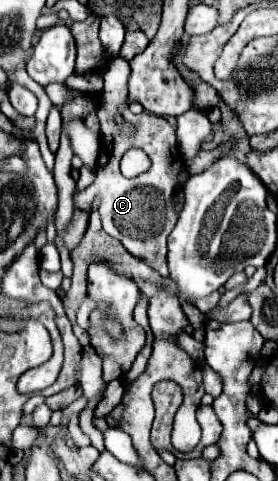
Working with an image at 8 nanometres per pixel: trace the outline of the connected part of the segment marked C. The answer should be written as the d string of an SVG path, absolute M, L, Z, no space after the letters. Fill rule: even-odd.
M116 56L106 72L104 78L104 90L102 90L102 110L98 112L100 126L102 126L102 144L104 150L96 164L96 180L82 192L76 194L76 198L100 198L98 212L102 216L104 230L118 238L124 248L134 254L136 258L142 258L148 266L152 266L160 276L168 276L168 260L166 260L166 238L172 232L178 216L172 210L172 198L176 192L176 178L184 166L184 158L176 144L176 130L170 126L162 116L154 116L150 112L143 111L140 116L134 114L126 106L128 95L128 76L130 66L124 58ZM120 112L124 122L132 126L134 130L122 130L114 124L114 114ZM128 148L142 148L152 166L148 172L136 176L136 178L124 178L120 174L120 158Z

